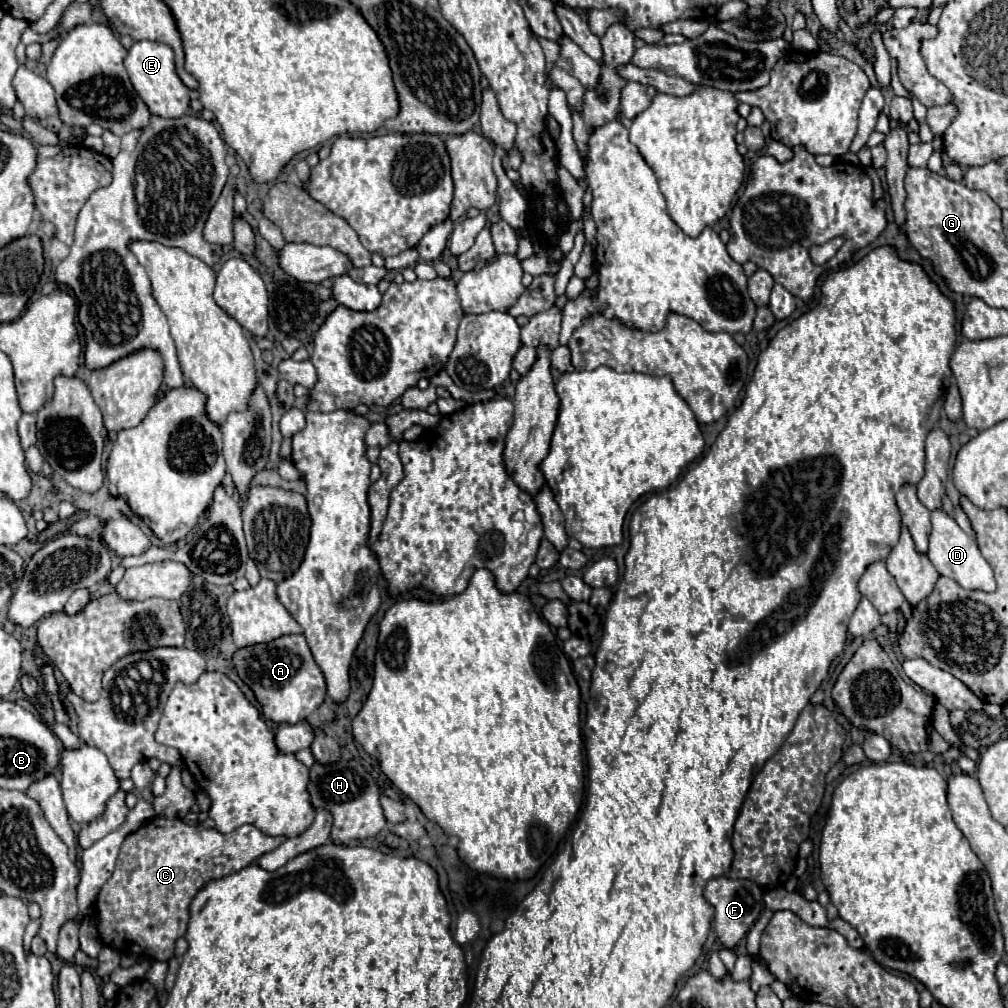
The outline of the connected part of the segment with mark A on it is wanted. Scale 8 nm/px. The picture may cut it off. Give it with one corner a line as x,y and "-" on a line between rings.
290,634
268,644
240,648
234,654
234,666
238,676
254,690
256,700
262,704
264,718
272,722
296,724
306,720
318,710
328,694
326,678
316,664
304,634

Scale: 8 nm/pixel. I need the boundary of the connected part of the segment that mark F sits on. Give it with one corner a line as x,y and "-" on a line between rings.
726,876
714,878
704,888
704,898
714,906
714,930
724,948
734,948
754,926
762,912
762,890
748,880
730,880

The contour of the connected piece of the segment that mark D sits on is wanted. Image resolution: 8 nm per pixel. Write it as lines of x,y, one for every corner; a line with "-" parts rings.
942,510
932,512
932,532
930,532
930,548
928,558
934,564
934,568
942,574
952,578
956,584
960,584
966,590
982,590
982,592
994,592
996,580
990,564
982,556
976,540
968,536
956,522

